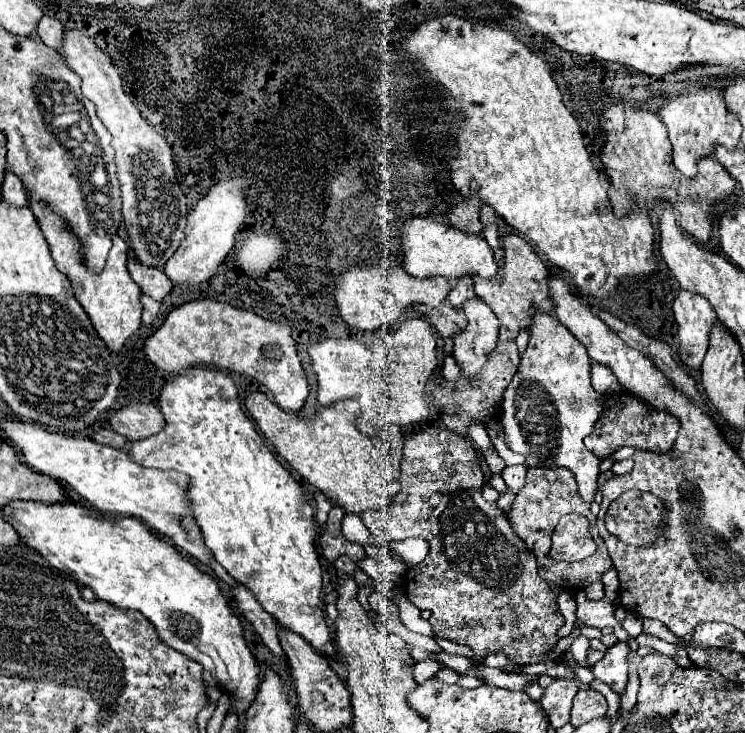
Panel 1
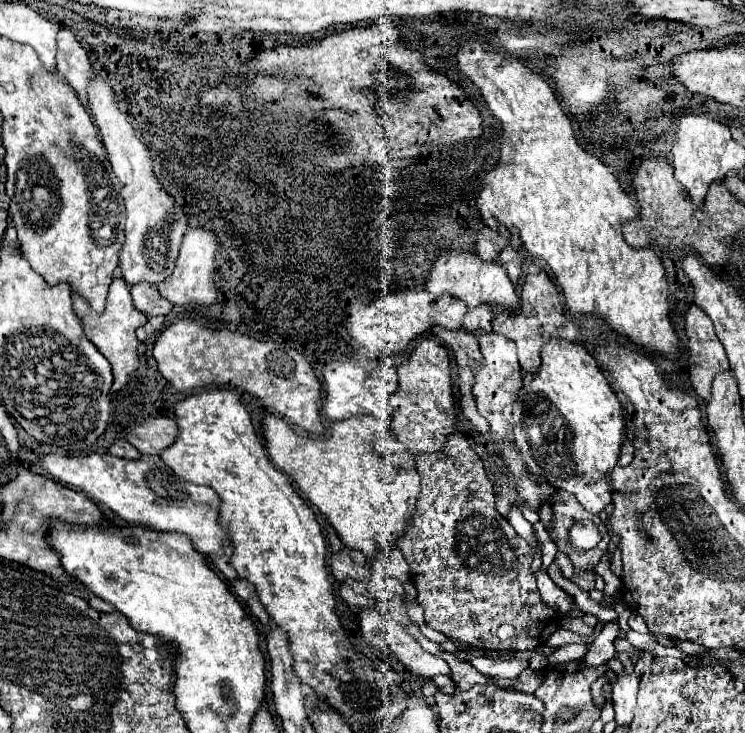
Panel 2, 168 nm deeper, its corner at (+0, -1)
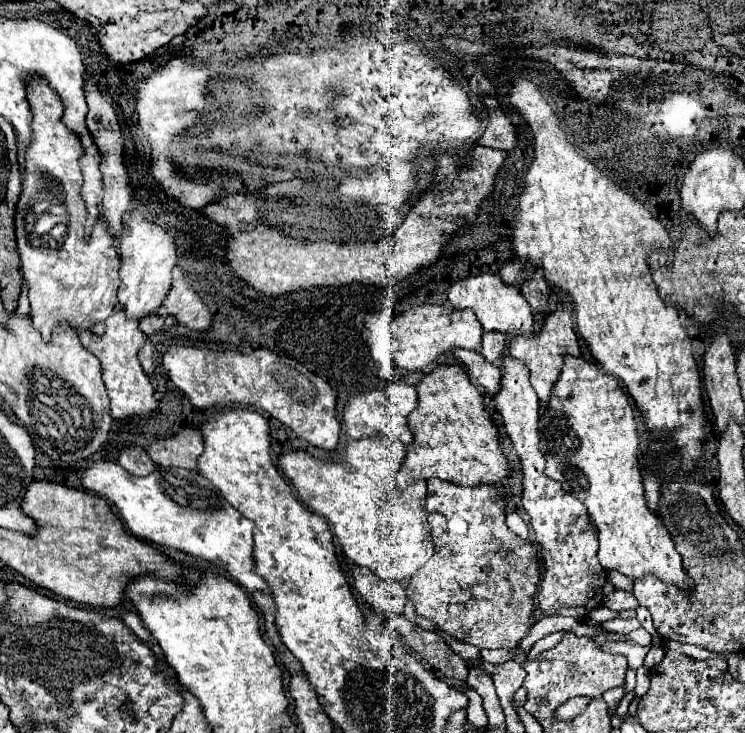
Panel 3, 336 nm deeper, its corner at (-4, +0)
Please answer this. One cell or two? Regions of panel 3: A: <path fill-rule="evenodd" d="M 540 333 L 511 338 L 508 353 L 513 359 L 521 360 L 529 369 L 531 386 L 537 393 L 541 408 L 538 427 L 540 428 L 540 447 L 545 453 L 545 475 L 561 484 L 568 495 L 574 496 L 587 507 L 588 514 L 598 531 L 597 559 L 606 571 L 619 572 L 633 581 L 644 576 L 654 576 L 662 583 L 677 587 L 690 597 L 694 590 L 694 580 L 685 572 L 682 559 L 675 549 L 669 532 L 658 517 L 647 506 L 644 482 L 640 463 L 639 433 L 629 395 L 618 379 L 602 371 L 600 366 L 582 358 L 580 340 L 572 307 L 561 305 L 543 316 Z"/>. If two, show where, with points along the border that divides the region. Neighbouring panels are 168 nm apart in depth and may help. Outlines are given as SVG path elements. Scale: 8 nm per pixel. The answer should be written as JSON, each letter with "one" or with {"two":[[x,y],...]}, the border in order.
{"A":{"two":[[580,357],[566,356],[563,359],[562,368],[551,390],[548,405],[543,408]]}}

